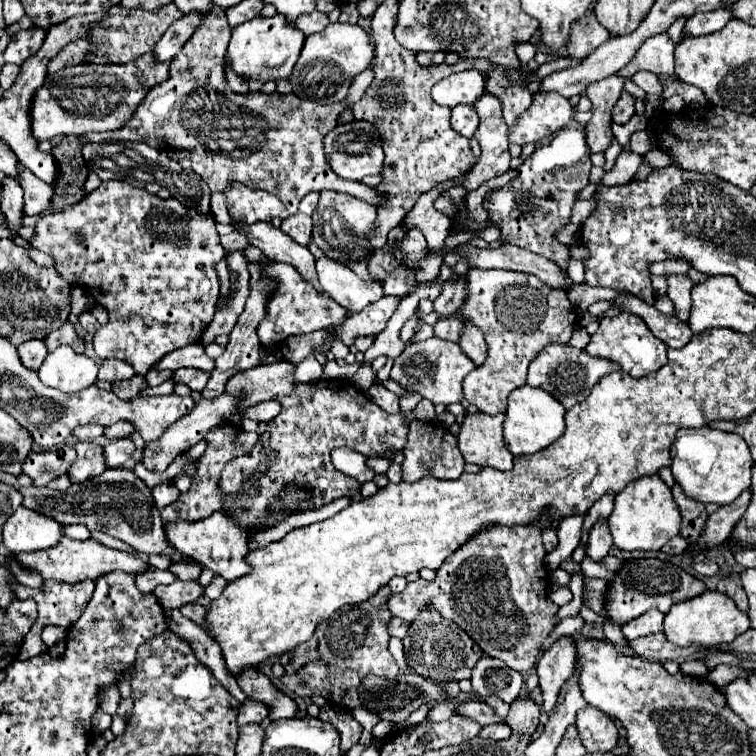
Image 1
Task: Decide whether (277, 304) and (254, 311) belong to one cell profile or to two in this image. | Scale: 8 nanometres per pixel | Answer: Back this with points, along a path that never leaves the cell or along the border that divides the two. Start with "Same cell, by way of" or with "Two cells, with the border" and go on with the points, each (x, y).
Two cells, with the border (261, 348), (256, 329), (264, 318), (265, 308), (274, 286), (273, 281), (263, 274), (263, 266)

